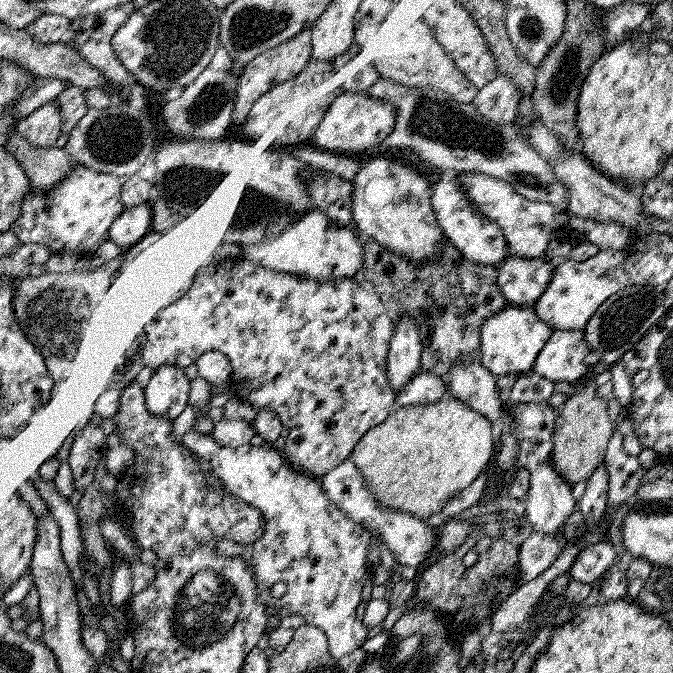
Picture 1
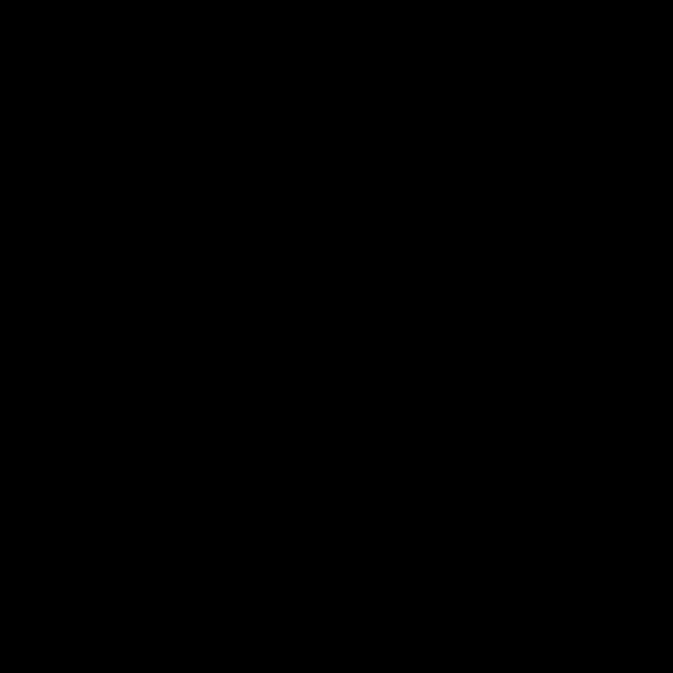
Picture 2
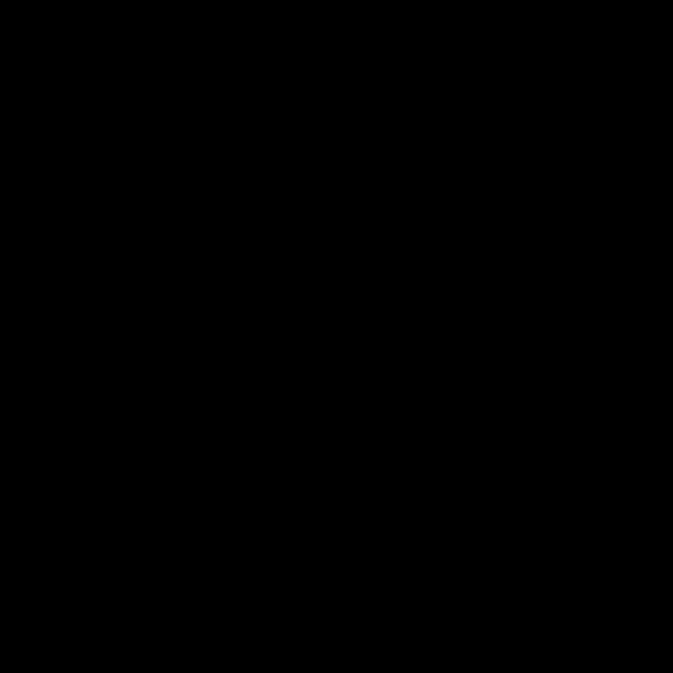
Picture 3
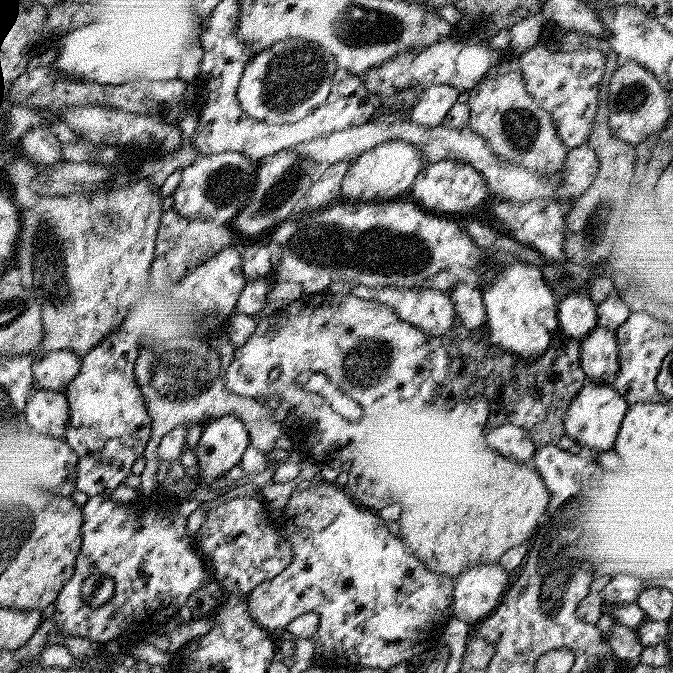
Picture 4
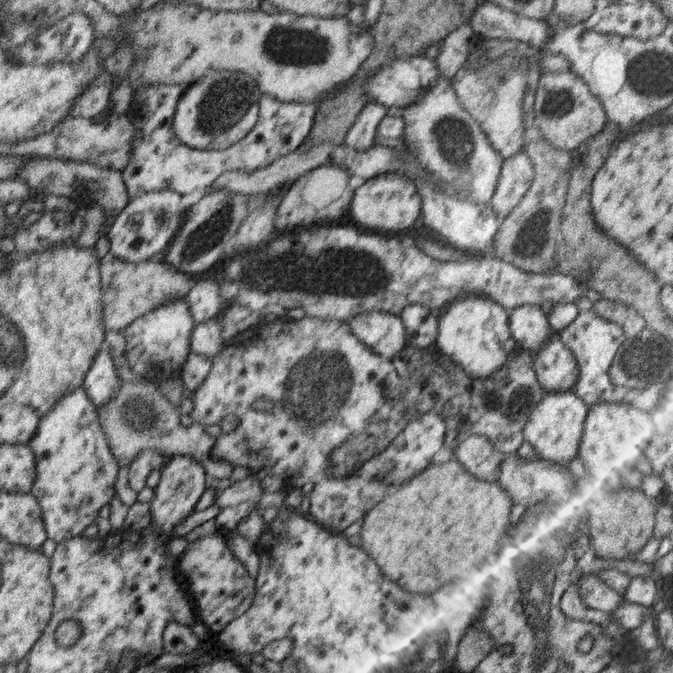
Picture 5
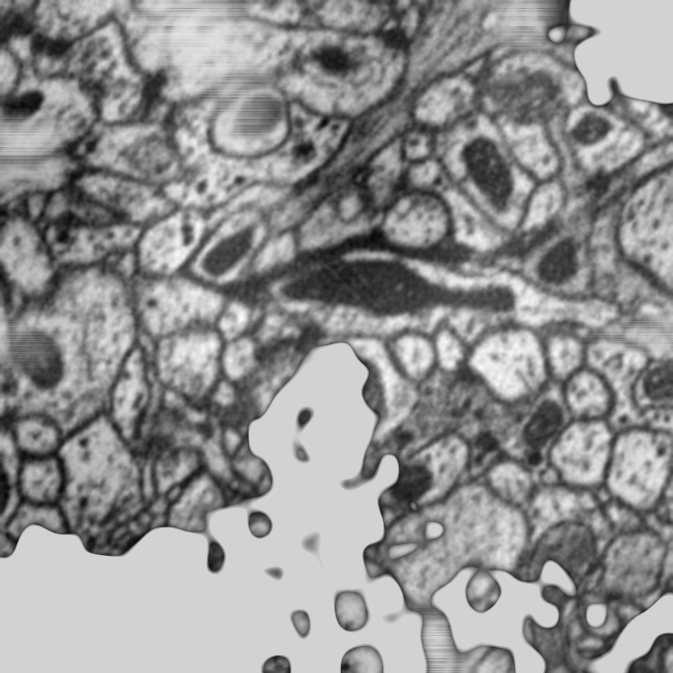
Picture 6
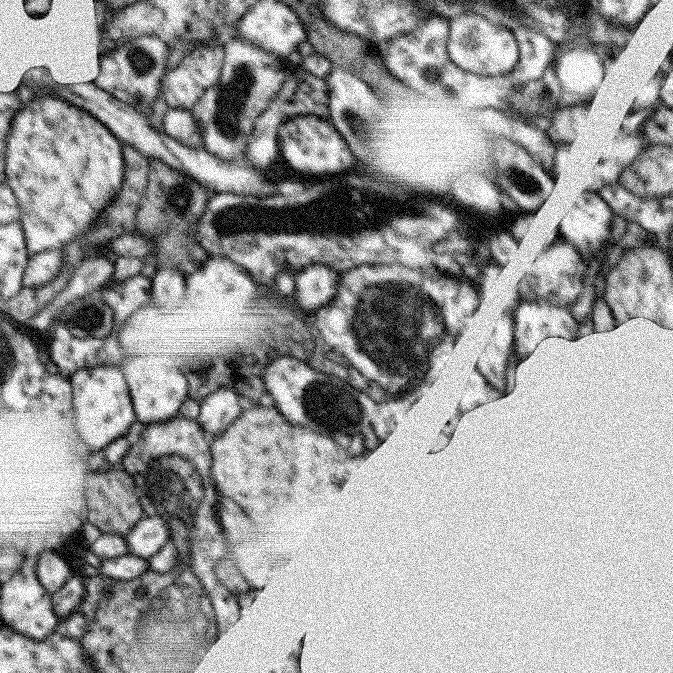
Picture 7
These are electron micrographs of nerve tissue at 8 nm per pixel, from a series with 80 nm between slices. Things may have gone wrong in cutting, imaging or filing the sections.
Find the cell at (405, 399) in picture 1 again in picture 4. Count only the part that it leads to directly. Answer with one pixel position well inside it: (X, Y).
(513, 442)

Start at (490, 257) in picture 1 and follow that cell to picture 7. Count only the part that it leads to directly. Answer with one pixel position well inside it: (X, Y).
(167, 287)

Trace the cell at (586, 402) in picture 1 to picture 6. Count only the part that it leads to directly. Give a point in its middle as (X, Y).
(631, 567)

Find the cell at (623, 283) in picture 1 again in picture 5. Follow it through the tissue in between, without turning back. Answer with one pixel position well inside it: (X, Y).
(595, 341)

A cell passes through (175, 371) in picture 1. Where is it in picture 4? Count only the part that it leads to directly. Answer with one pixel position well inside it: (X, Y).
(224, 442)

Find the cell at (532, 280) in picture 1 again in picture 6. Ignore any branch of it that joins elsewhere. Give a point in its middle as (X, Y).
(590, 397)

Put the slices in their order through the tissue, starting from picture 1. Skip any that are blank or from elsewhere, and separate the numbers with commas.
1, 4, 5, 6, 7

